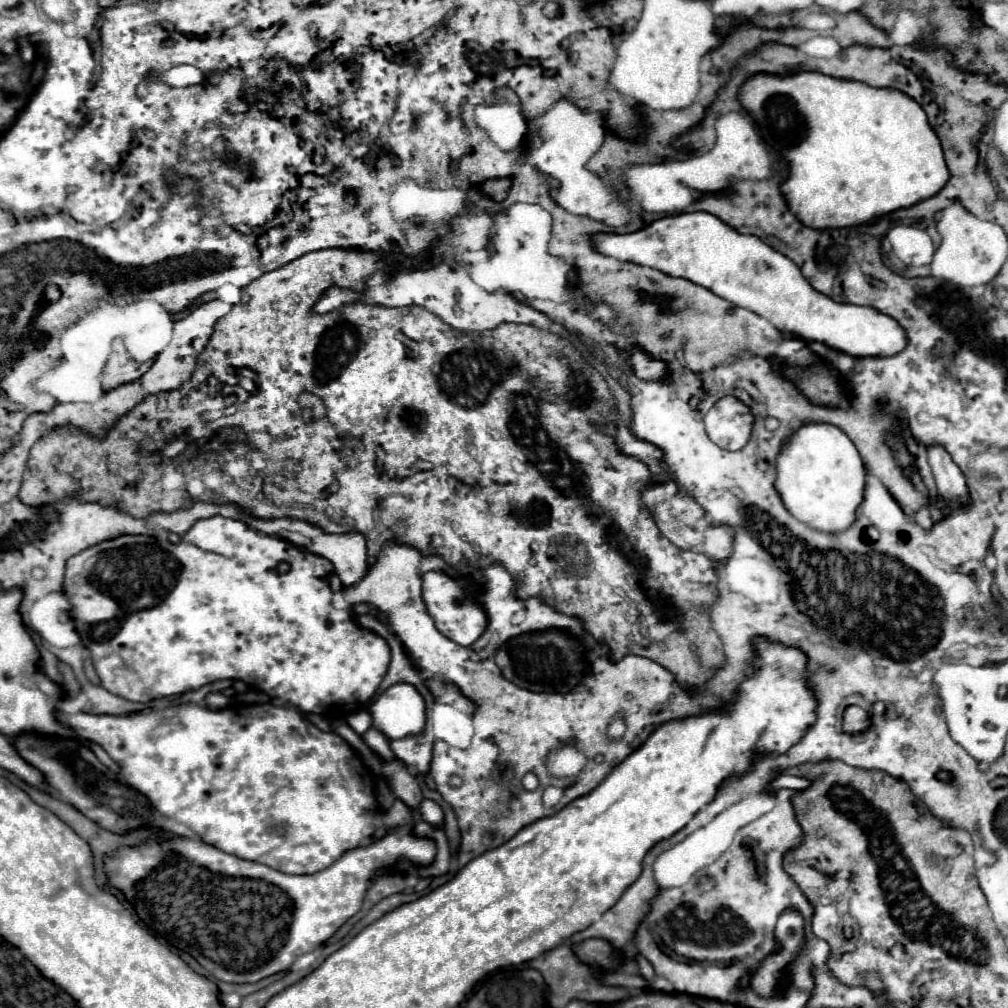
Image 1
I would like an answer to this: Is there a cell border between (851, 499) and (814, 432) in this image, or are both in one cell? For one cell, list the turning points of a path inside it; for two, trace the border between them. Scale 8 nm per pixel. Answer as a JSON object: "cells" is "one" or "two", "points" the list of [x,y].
{"cells":"one","points":[[824,466]]}

